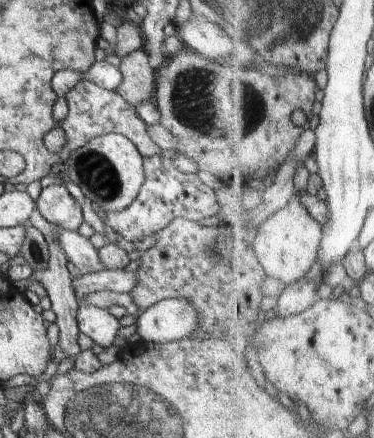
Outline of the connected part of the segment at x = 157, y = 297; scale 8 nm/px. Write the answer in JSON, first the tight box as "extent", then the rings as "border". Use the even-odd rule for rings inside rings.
{"extent":[129,217,271,343],"border":[[[176,217],[167,227],[155,232],[155,245],[148,250],[136,255],[140,260],[135,275],[136,284],[129,295],[140,311],[154,306],[158,301],[166,299],[184,299],[194,307],[198,313],[198,327],[206,333],[206,338],[218,340],[228,340],[230,342],[251,343],[253,336],[259,327],[259,281],[261,281],[261,309],[264,309],[263,299],[268,299],[264,287],[271,278],[265,264],[260,260],[258,251],[255,250],[255,269],[245,271],[245,269],[219,269],[221,265],[215,265],[209,259],[209,249],[207,245],[215,243],[219,238],[219,232],[227,227],[229,219],[221,219],[211,222],[194,222],[185,218]]]}

